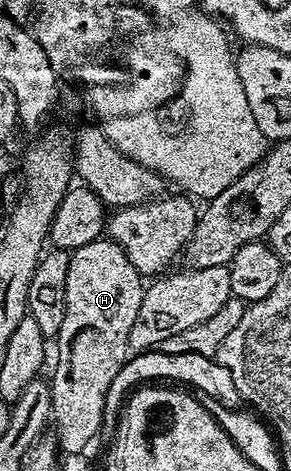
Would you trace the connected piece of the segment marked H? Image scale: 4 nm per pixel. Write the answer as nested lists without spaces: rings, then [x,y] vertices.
[[[101,237],[90,244],[81,245],[70,251],[70,260],[68,261],[68,281],[64,281],[64,322],[60,324],[60,333],[56,337],[58,343],[58,368],[54,371],[54,376],[49,376],[50,384],[50,409],[52,412],[52,431],[58,434],[56,443],[66,455],[81,455],[87,449],[86,446],[90,442],[99,438],[101,429],[101,418],[104,417],[105,395],[108,393],[109,385],[115,380],[116,375],[120,373],[125,366],[130,350],[130,334],[132,333],[132,325],[136,325],[136,313],[140,313],[140,301],[144,290],[144,277],[136,269],[136,265],[132,265],[132,261],[128,261],[128,253],[124,253],[124,249],[120,249],[120,245],[116,245],[108,237]]]

